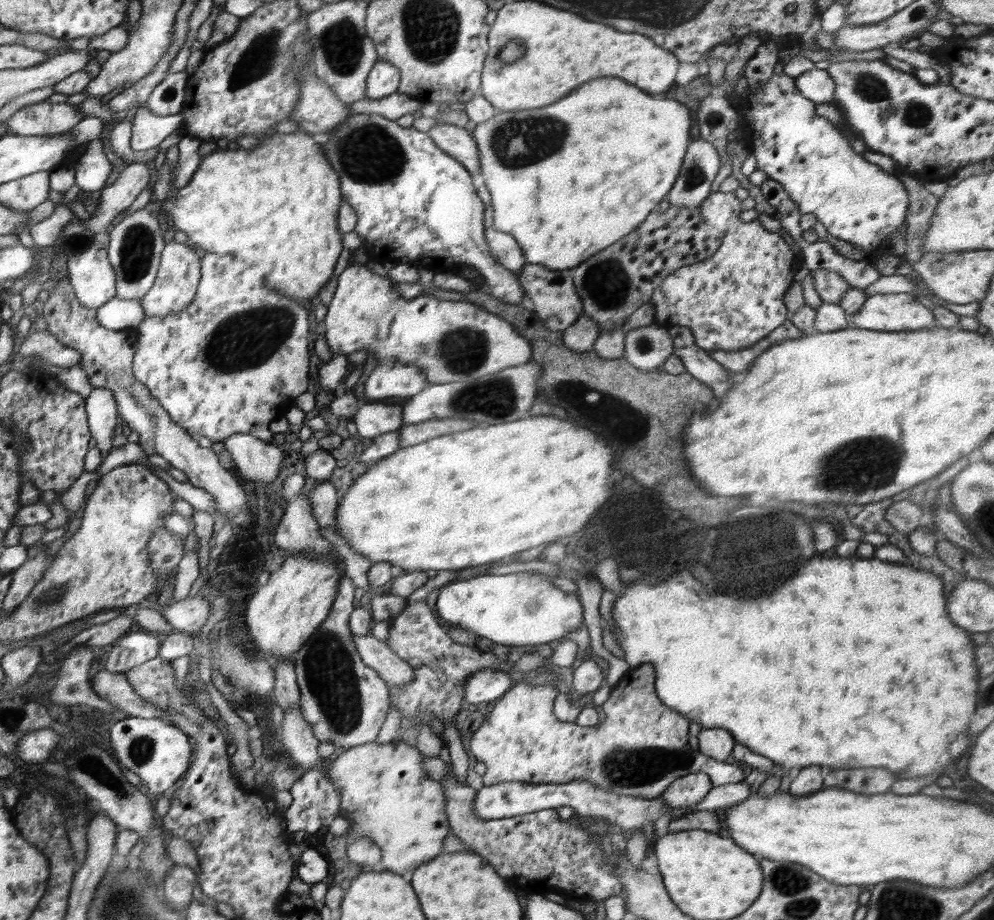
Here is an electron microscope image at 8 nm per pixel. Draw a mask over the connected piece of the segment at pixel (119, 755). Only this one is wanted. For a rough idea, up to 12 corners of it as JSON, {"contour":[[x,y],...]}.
{"contour":[[129,715],[111,753],[148,794],[186,773],[188,735],[162,718]]}

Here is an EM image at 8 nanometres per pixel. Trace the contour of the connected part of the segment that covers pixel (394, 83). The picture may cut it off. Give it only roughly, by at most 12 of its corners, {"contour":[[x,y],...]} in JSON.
{"contour":[[378,59],[366,79],[366,98],[397,92],[400,71]]}

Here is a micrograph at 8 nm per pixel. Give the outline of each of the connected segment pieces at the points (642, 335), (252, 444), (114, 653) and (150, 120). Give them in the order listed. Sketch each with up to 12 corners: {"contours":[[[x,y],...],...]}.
{"contours":[[[654,323],[629,331],[624,358],[644,371],[662,368],[675,349]],[[238,433],[222,443],[248,482],[269,486],[283,452]],[[135,627],[113,643],[106,670],[123,673],[158,655],[155,633]],[[138,107],[134,152],[158,146],[181,126],[183,114],[158,116]]]}

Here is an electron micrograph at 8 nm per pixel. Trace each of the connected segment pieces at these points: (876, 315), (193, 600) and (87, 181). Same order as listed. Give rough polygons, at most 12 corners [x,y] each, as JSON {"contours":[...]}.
{"contours":[[[912,294],[868,296],[848,318],[876,331],[938,328]],[[198,593],[160,609],[176,631],[197,636],[210,609]],[[100,139],[85,146],[73,167],[82,191],[104,188],[107,164]]]}

